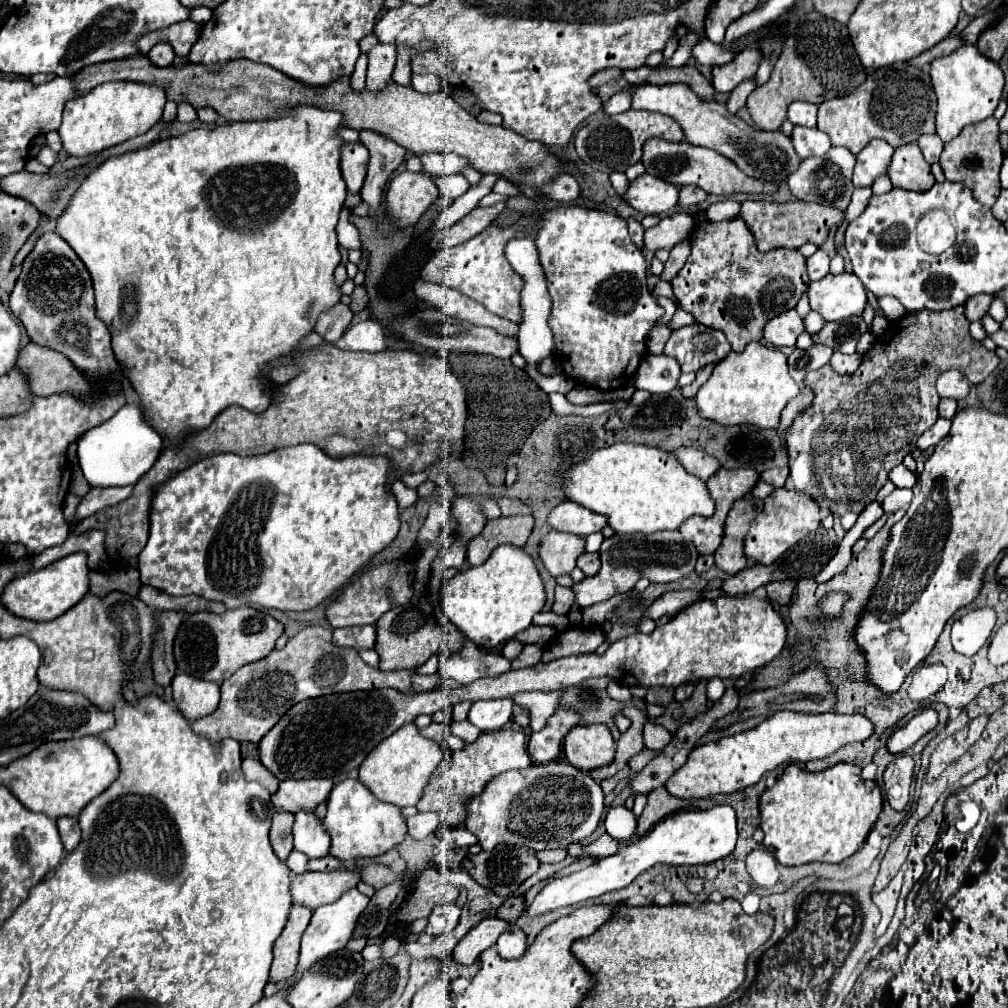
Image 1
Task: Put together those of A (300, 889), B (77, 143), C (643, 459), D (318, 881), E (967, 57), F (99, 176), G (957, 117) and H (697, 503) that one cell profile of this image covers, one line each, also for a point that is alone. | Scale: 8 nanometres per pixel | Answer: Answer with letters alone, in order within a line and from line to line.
A D
B
C H
E G
F

